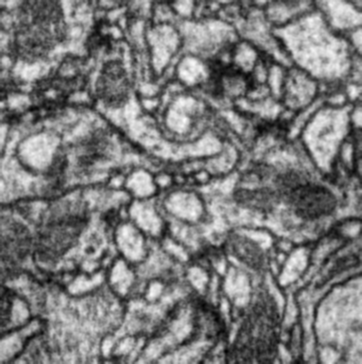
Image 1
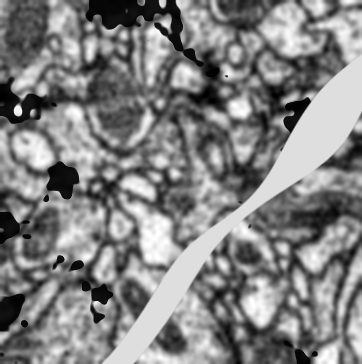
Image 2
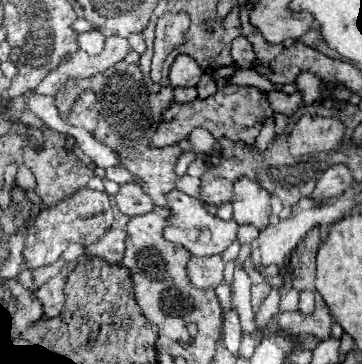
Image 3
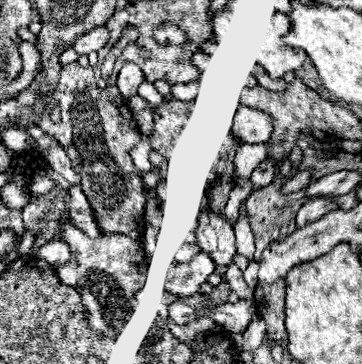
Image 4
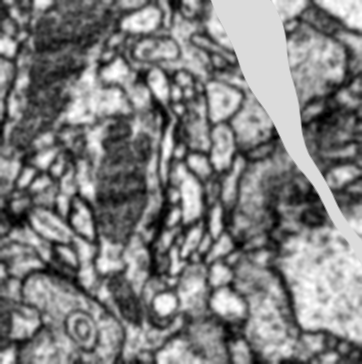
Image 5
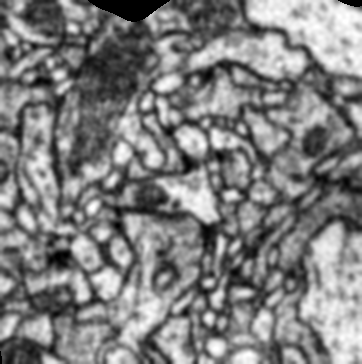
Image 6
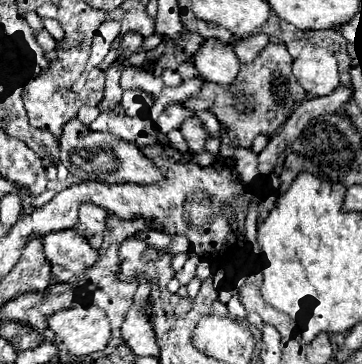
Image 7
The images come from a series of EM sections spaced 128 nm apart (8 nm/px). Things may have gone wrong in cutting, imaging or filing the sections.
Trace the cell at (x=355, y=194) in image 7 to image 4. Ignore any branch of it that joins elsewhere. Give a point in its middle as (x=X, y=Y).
(x=313, y=210)

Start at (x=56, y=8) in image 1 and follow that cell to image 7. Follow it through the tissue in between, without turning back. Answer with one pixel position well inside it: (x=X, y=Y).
(x=19, y=163)

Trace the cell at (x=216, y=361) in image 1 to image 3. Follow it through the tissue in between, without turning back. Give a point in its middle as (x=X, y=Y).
(x=224, y=363)

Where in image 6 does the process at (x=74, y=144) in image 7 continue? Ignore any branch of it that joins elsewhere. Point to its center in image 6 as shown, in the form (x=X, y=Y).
(x=192, y=193)

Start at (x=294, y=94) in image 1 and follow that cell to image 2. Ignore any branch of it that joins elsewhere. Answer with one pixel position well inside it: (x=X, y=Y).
(x=275, y=72)

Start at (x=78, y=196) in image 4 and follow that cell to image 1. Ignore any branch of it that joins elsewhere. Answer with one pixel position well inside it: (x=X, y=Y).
(x=131, y=243)

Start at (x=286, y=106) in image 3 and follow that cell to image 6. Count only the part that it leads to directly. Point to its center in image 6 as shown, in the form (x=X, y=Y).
(x=269, y=139)

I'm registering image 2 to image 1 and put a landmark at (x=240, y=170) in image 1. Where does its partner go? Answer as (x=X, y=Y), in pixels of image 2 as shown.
(x=236, y=167)

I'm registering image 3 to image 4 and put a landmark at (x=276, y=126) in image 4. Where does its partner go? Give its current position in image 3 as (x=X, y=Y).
(x=279, y=90)

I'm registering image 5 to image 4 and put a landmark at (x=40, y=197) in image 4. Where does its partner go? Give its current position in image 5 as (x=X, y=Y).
(x=41, y=211)

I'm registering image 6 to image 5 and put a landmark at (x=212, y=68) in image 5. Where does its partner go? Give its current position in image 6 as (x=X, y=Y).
(x=258, y=108)

